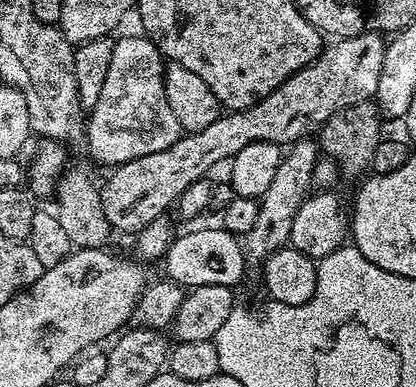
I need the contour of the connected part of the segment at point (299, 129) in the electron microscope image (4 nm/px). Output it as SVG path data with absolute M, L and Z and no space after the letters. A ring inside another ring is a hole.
M365 32L353 38L337 38L325 45L312 63L297 74L289 76L274 92L259 98L244 110L221 113L210 128L202 132L185 133L170 148L150 156L138 156L111 171L100 186L102 212L110 220L113 231L135 235L146 224L165 217L168 209L180 201L182 192L190 184L207 179L208 173L219 162L227 163L246 144L269 142L287 148L299 138L309 137L319 131L334 112L375 99L378 76L382 76L385 39L379 33ZM312 130L312 131L311 131Z

